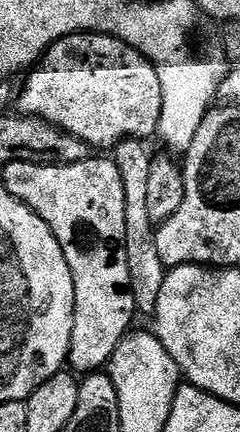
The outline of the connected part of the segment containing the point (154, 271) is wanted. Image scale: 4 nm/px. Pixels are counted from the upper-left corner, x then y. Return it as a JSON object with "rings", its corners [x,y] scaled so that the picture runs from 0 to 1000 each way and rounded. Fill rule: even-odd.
{"rings":[[[542,319],[513,324],[483,336],[467,352],[467,368],[492,384],[492,398],[508,410],[513,440],[525,447],[525,574],[529,604],[538,609],[546,676],[558,681],[563,708],[579,729],[608,729],[617,736],[646,734],[654,722],[658,688],[675,676],[675,660],[700,632],[700,623],[663,595],[650,523],[621,498],[613,475],[613,447],[621,428],[625,384],[633,375],[629,350],[613,350],[613,336],[583,324]]]}

